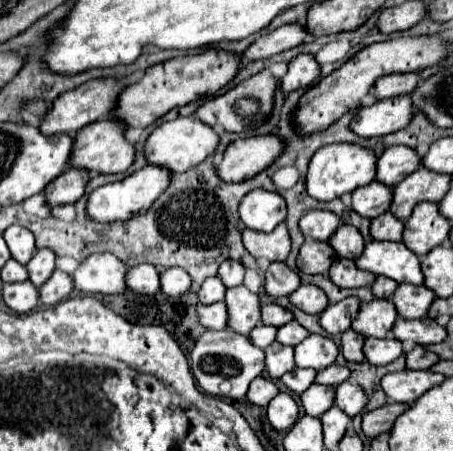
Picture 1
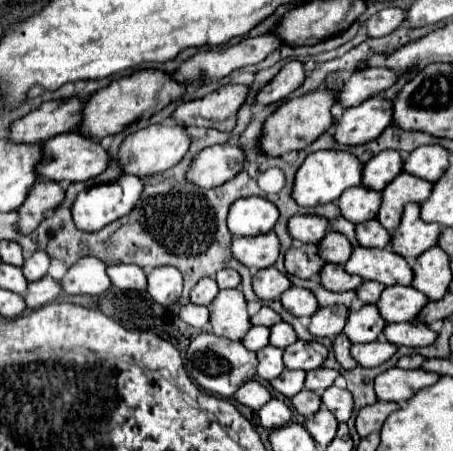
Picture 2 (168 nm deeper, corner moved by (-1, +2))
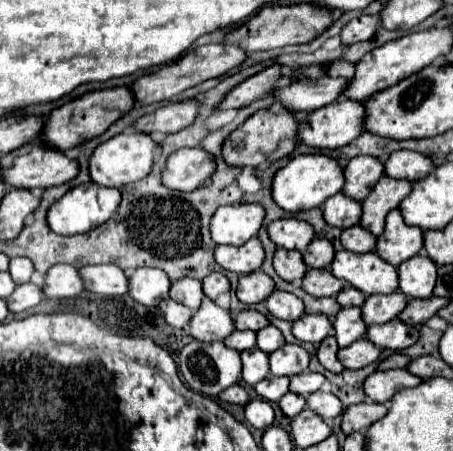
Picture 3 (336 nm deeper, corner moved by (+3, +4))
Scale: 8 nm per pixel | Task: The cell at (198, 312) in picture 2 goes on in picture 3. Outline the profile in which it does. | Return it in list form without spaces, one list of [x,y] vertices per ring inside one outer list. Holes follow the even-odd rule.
[[[166,298],[158,304],[158,310],[164,318],[166,324],[174,326],[174,328],[184,328],[188,322],[190,322],[190,316],[192,316],[192,310],[188,310],[186,306],[180,306],[178,302]]]

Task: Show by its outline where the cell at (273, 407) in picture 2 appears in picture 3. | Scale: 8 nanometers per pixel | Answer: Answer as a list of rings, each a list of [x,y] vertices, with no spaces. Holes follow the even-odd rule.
[[[252,400],[246,404],[246,410],[244,410],[244,416],[248,420],[250,426],[254,428],[268,428],[272,422],[274,422],[274,410],[270,406],[270,402],[266,400]]]

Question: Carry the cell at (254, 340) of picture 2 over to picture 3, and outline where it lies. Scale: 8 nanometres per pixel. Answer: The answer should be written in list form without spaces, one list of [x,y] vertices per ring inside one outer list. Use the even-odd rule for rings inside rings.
[[[234,330],[234,332],[224,340],[224,344],[226,344],[228,348],[232,348],[232,350],[238,350],[238,352],[250,350],[250,348],[256,346],[256,332],[252,332],[252,330],[244,330],[244,332]]]

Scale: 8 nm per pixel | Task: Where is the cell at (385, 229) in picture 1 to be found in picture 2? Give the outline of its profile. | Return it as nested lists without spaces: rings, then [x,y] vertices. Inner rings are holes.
[[[368,220],[356,226],[356,238],[360,242],[360,246],[366,248],[386,248],[390,246],[390,232],[386,232],[386,228],[382,228],[382,224],[378,224],[378,220]]]

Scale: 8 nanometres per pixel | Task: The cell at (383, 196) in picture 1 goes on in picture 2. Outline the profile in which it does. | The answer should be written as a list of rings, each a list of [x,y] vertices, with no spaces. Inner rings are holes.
[[[354,186],[354,188],[348,188],[338,204],[340,204],[340,210],[342,210],[342,216],[354,224],[360,224],[360,222],[366,222],[366,220],[372,220],[376,218],[378,214],[378,204],[382,204],[382,192],[374,192],[366,186]]]

